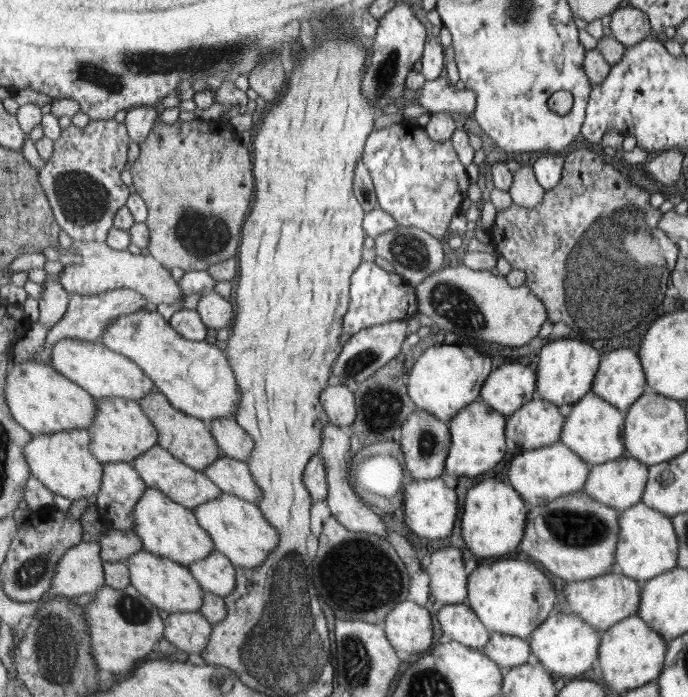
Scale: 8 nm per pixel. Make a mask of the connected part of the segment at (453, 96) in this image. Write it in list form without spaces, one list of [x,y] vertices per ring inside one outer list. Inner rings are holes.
[[[439,77],[434,81],[425,81],[424,87],[417,92],[409,93],[410,103],[420,104],[429,114],[450,113],[465,118],[474,115],[477,94],[470,89],[459,90],[453,87],[453,82]]]

